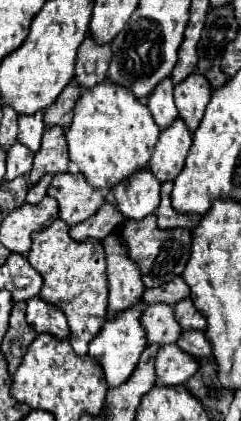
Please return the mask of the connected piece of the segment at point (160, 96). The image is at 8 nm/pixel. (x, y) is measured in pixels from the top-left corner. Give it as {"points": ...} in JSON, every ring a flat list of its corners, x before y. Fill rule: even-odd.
{"points":[[166,77,166,81,160,81,154,87,154,93,150,93,150,97,146,99,148,109,152,111,152,117,160,129,166,129,178,117,174,99,172,99,172,89,174,89,174,83,170,77]]}

